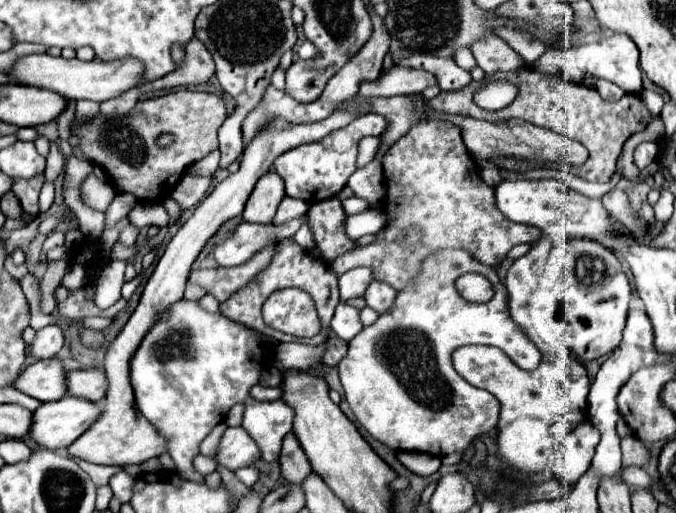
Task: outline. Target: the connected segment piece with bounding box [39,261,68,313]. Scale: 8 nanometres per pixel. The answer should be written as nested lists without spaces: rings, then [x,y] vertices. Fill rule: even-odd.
[[[48,261],[47,271],[39,281],[39,293],[41,293],[41,311],[53,313],[57,307],[55,301],[55,289],[61,284],[64,272],[68,263],[65,261]]]

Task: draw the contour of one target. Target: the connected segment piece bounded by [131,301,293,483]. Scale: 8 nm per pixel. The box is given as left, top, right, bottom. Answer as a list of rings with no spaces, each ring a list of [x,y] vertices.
[[[177,301],[141,341],[135,359],[131,359],[131,383],[133,383],[137,409],[169,439],[169,455],[174,461],[175,472],[183,479],[197,483],[205,481],[204,477],[193,469],[191,461],[199,454],[199,443],[209,435],[209,431],[215,425],[219,425],[225,419],[227,411],[237,403],[245,405],[241,425],[259,445],[261,457],[265,461],[279,459],[281,441],[291,431],[293,411],[281,399],[267,403],[267,401],[257,401],[249,395],[251,387],[259,381],[259,373],[266,368],[265,365],[268,365],[270,357],[267,356],[271,353],[267,353],[267,350],[265,355],[261,339],[253,331],[235,321],[229,321],[223,315],[213,315],[203,311],[197,305],[197,301]]]

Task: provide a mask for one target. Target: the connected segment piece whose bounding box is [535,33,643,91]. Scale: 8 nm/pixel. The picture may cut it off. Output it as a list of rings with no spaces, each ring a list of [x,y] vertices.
[[[613,35],[609,39],[601,39],[597,43],[581,45],[575,49],[567,51],[557,51],[549,49],[541,55],[541,59],[535,63],[535,67],[543,73],[561,73],[565,75],[567,81],[581,83],[581,77],[585,71],[597,75],[597,77],[607,77],[607,81],[615,81],[623,91],[641,91],[641,65],[639,65],[639,49],[637,45],[627,37],[627,35]]]

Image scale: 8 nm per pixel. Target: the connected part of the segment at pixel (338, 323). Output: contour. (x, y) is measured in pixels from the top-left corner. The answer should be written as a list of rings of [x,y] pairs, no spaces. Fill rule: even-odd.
[[[341,303],[333,315],[333,321],[331,321],[331,329],[336,333],[338,337],[343,341],[349,342],[355,335],[357,335],[363,326],[360,322],[359,311]]]

